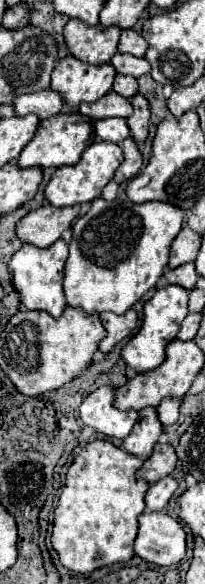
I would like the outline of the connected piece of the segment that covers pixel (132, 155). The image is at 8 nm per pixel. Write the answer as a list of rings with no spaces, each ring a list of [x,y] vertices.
[[[132,136],[122,142],[122,152],[124,152],[124,162],[120,164],[120,168],[114,174],[116,182],[126,182],[126,180],[134,178],[142,166],[142,152],[138,150]]]

